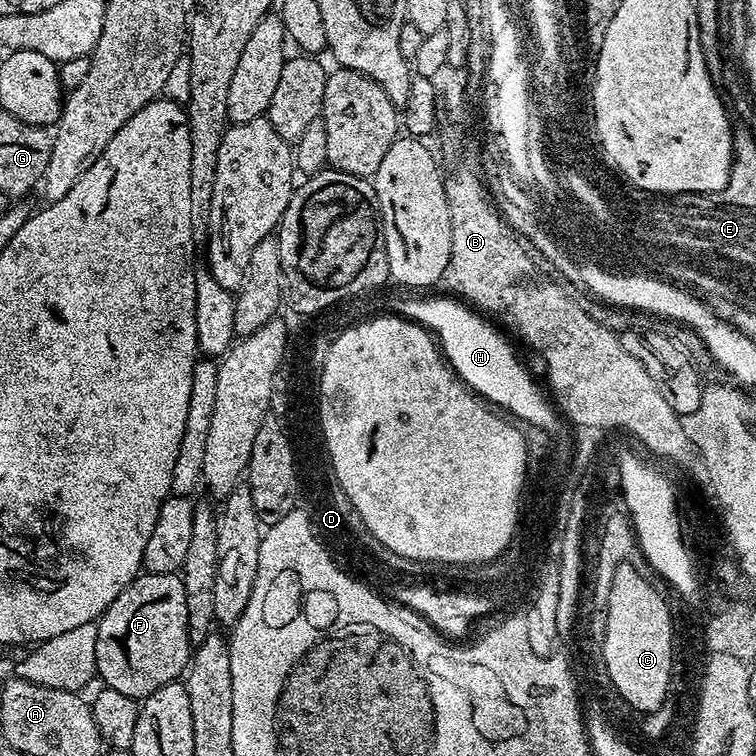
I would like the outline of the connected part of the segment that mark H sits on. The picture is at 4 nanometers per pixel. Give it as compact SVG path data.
M422 298L417 303L400 303L398 307L403 309L404 318L434 333L445 361L473 393L479 394L497 409L505 408L505 410L500 409L505 413L513 412L517 416L515 417L517 421L525 420L526 423L533 424L541 433L544 433L547 428L552 428L552 424L559 422L560 416L552 420L552 415L557 412L557 409L551 403L548 405L544 401L543 394L536 389L535 382L528 377L528 372L520 365L519 358L512 353L511 346L487 324L488 320L459 299L446 299L450 300Z

